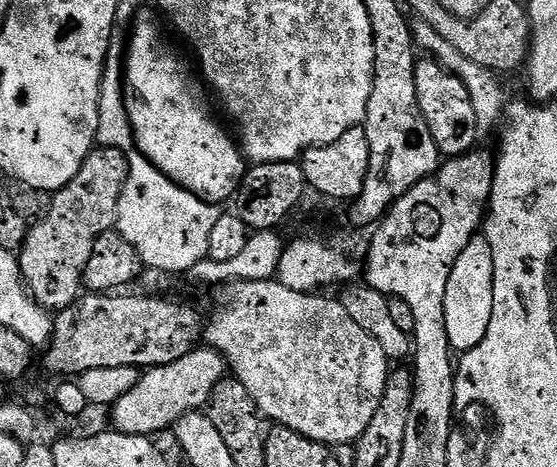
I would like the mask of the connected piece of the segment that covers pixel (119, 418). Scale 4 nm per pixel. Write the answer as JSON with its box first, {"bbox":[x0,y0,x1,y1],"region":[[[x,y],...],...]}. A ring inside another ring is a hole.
{"bbox":[110,346,228,437],"region":[[[196,346],[189,354],[185,354],[185,358],[177,358],[177,362],[146,369],[140,375],[137,386],[133,386],[133,390],[129,390],[129,394],[122,395],[110,409],[110,423],[113,425],[114,431],[123,432],[126,436],[154,437],[155,432],[163,432],[166,428],[168,431],[187,413],[206,409],[214,387],[228,375],[228,372],[227,362],[221,353],[210,346]]]}

